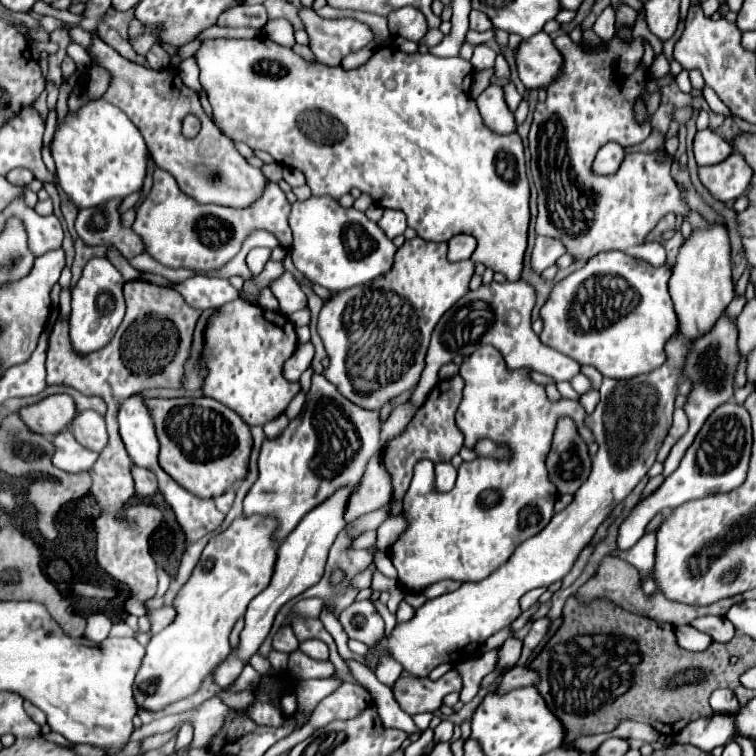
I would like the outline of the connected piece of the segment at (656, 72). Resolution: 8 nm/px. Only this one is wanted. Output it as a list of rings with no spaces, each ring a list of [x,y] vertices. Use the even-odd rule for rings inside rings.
[[[661,52],[659,56],[655,56],[655,62],[653,62],[653,66],[651,66],[651,72],[653,72],[653,76],[657,79],[669,74],[669,62],[665,60],[663,52]]]

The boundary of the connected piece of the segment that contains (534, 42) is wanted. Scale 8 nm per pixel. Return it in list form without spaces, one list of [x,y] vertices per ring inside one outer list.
[[[545,32],[519,44],[517,68],[527,90],[543,90],[555,82],[555,74],[559,74],[561,64],[563,58],[559,58],[559,50],[555,50],[553,40]]]

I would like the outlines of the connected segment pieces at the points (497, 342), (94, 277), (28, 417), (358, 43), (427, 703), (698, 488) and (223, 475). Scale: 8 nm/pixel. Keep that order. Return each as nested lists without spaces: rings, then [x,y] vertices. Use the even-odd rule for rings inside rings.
[[[523,280],[503,282],[503,284],[491,282],[479,286],[477,290],[469,290],[451,310],[447,310],[447,314],[435,326],[431,336],[431,346],[427,352],[427,366],[421,374],[417,388],[413,390],[411,402],[415,406],[421,406],[425,402],[427,394],[437,384],[439,368],[449,364],[455,358],[455,354],[467,358],[483,344],[495,346],[505,356],[507,366],[513,370],[527,366],[535,372],[551,376],[555,382],[571,380],[575,374],[579,374],[579,362],[549,346],[543,346],[539,336],[531,330],[533,306],[535,306],[535,290]]]
[[[93,258],[83,268],[81,280],[71,290],[71,316],[69,316],[69,338],[75,354],[91,354],[105,348],[115,336],[125,314],[123,297],[125,278],[107,258]]]
[[[53,394],[33,406],[21,408],[19,416],[33,432],[53,438],[73,422],[75,412],[77,408],[69,394]]]
[[[303,8],[299,12],[309,34],[309,48],[315,58],[327,66],[339,66],[341,60],[373,40],[367,24],[353,18],[321,18],[315,10]]]
[[[449,670],[439,680],[431,678],[399,678],[393,686],[393,696],[397,704],[409,714],[421,714],[421,712],[437,712],[443,698],[449,692],[461,692],[463,682],[457,670]]]
[[[727,402],[719,406],[703,424],[699,430],[697,438],[693,444],[687,448],[681,464],[673,474],[665,478],[665,482],[647,498],[637,502],[627,518],[619,526],[617,534],[617,546],[619,550],[629,550],[635,546],[635,542],[645,534],[647,524],[665,508],[673,510],[683,502],[705,498],[711,494],[727,494],[735,490],[739,484],[743,484],[747,466],[749,466],[749,456],[751,456],[751,420],[749,414],[743,406],[735,402]]]
[[[205,396],[201,398],[151,398],[147,400],[147,406],[151,408],[155,428],[157,428],[157,438],[161,444],[159,464],[187,492],[195,494],[197,498],[217,498],[231,484],[241,482],[247,476],[253,438],[251,438],[249,426],[227,406]]]

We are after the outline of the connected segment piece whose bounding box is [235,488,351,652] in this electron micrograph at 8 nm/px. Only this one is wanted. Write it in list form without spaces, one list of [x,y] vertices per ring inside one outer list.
[[[339,488],[331,498],[327,498],[323,504],[319,504],[315,510],[311,510],[299,522],[299,526],[283,540],[283,544],[279,546],[275,574],[271,578],[271,584],[259,596],[255,596],[251,600],[247,614],[245,614],[245,628],[241,632],[241,642],[235,652],[257,652],[261,642],[267,638],[279,608],[321,580],[329,548],[331,548],[333,540],[337,538],[337,534],[345,526],[343,510],[345,510],[349,494],[351,494],[351,488]]]

